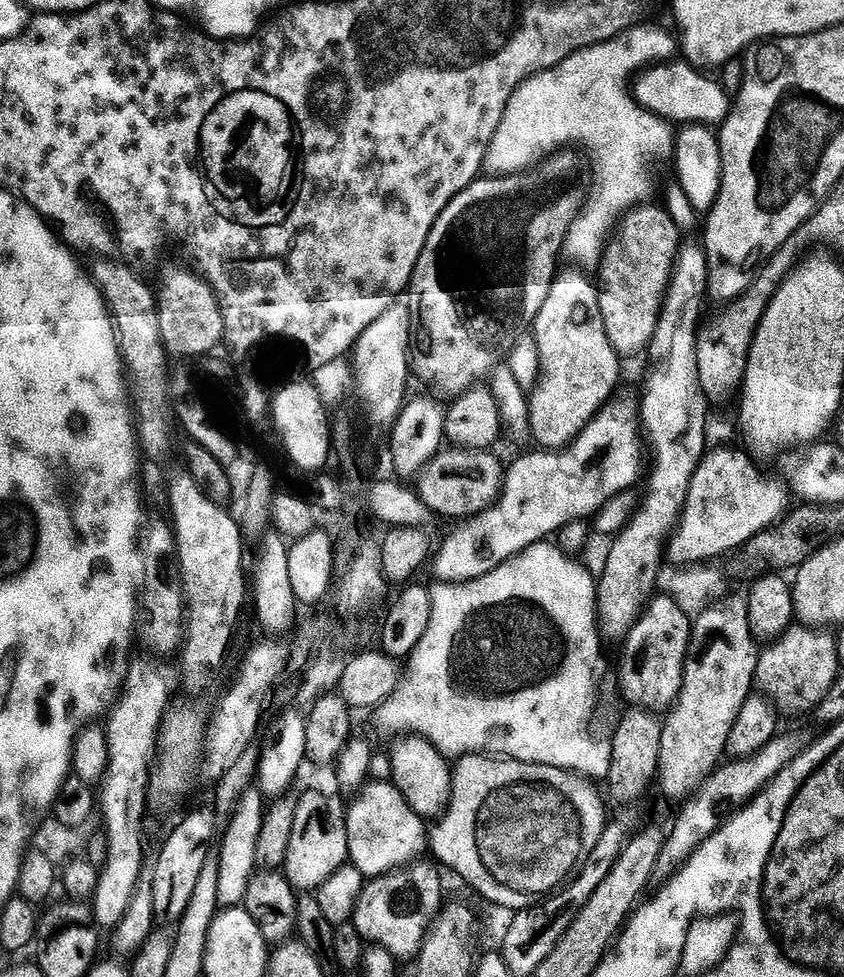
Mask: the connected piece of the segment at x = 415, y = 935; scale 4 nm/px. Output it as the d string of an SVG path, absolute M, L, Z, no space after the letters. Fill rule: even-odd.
M409 862L394 872L369 879L352 911L350 923L361 939L390 950L390 954L397 958L415 958L420 955L420 948L432 927L432 919L446 898L444 880L440 877L441 869L435 863L420 863Z

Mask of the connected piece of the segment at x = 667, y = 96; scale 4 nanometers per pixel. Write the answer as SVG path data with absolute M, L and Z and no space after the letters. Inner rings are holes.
M664 62L649 67L635 81L634 99L636 103L645 111L662 117L668 122L674 120L678 122L677 124L703 123L708 126L718 126L727 120L728 113L732 109L732 100L730 96L728 98L723 88L718 83L704 77L707 75L693 65L686 62L676 63Z

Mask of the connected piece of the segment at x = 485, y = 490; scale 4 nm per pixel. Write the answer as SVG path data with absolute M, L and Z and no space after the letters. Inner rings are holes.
M452 446L441 450L419 472L414 488L418 497L432 514L440 516L477 516L491 508L499 496L504 482L505 469L488 450L473 450L467 446Z

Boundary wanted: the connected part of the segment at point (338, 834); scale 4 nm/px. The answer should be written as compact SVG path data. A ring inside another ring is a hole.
M308 792L299 797L294 814L294 831L290 833L290 846L282 869L292 887L308 894L320 888L330 874L349 863L348 835L346 834L345 805L335 804L320 792Z

